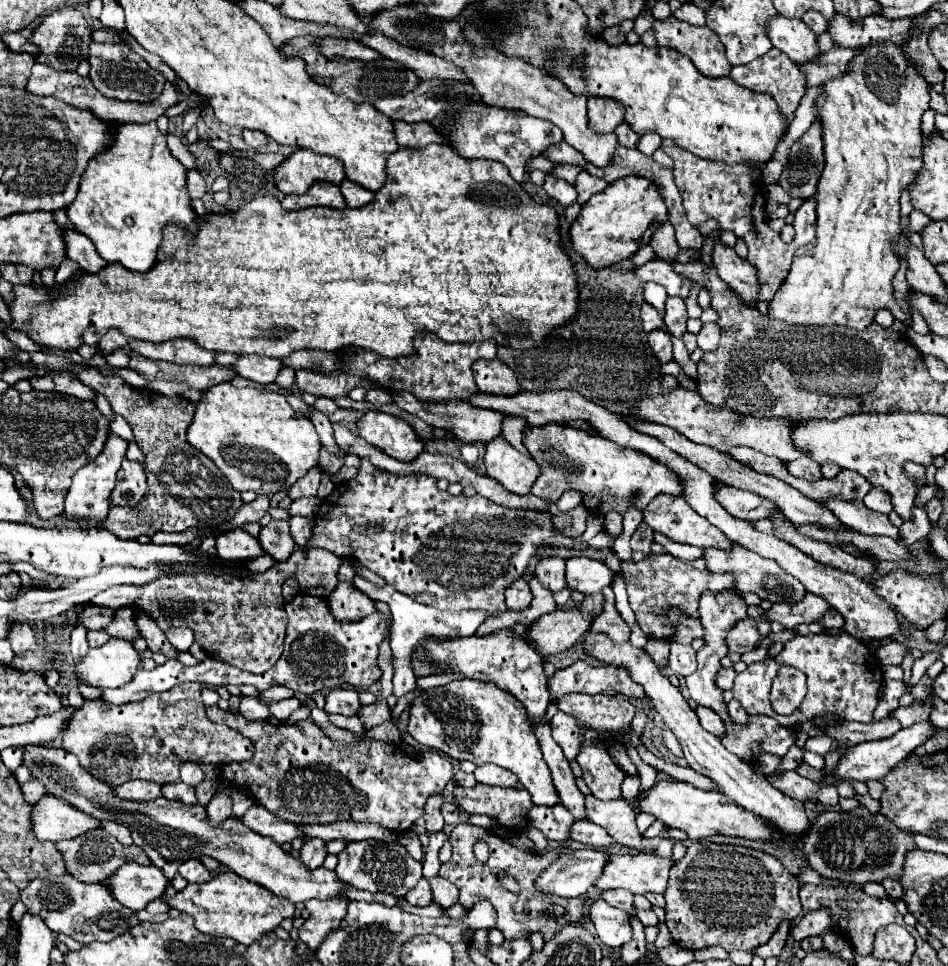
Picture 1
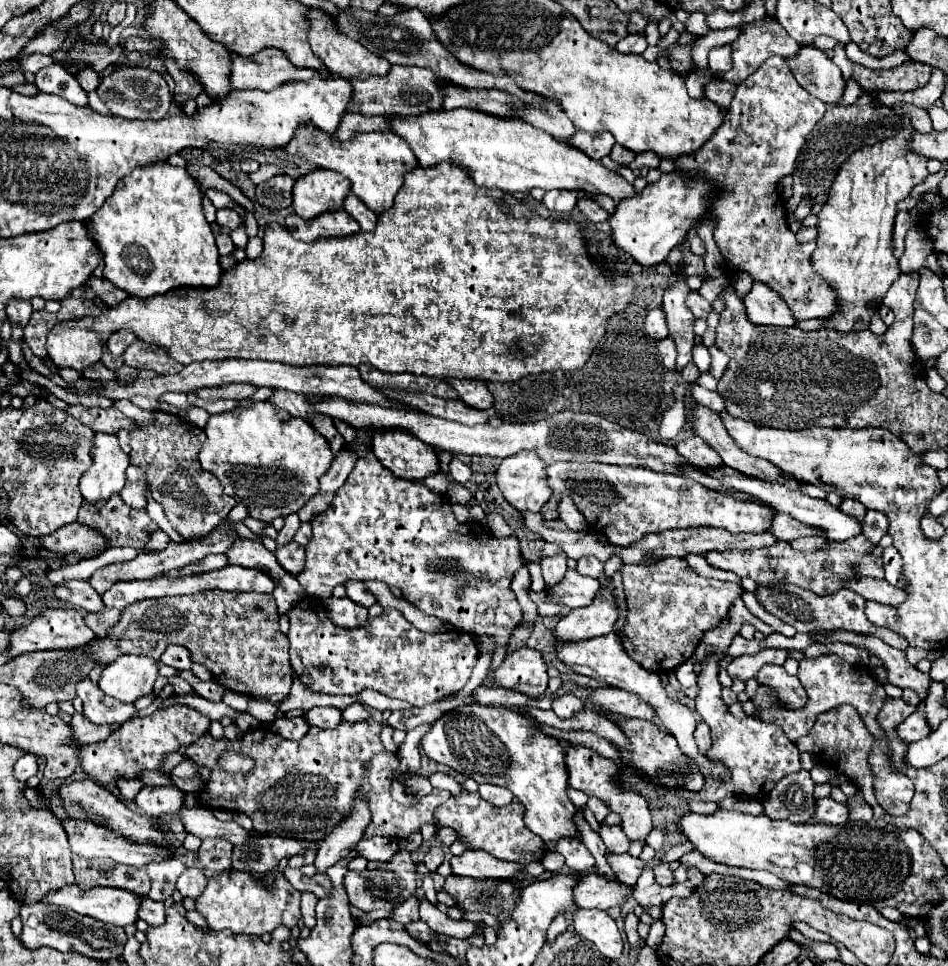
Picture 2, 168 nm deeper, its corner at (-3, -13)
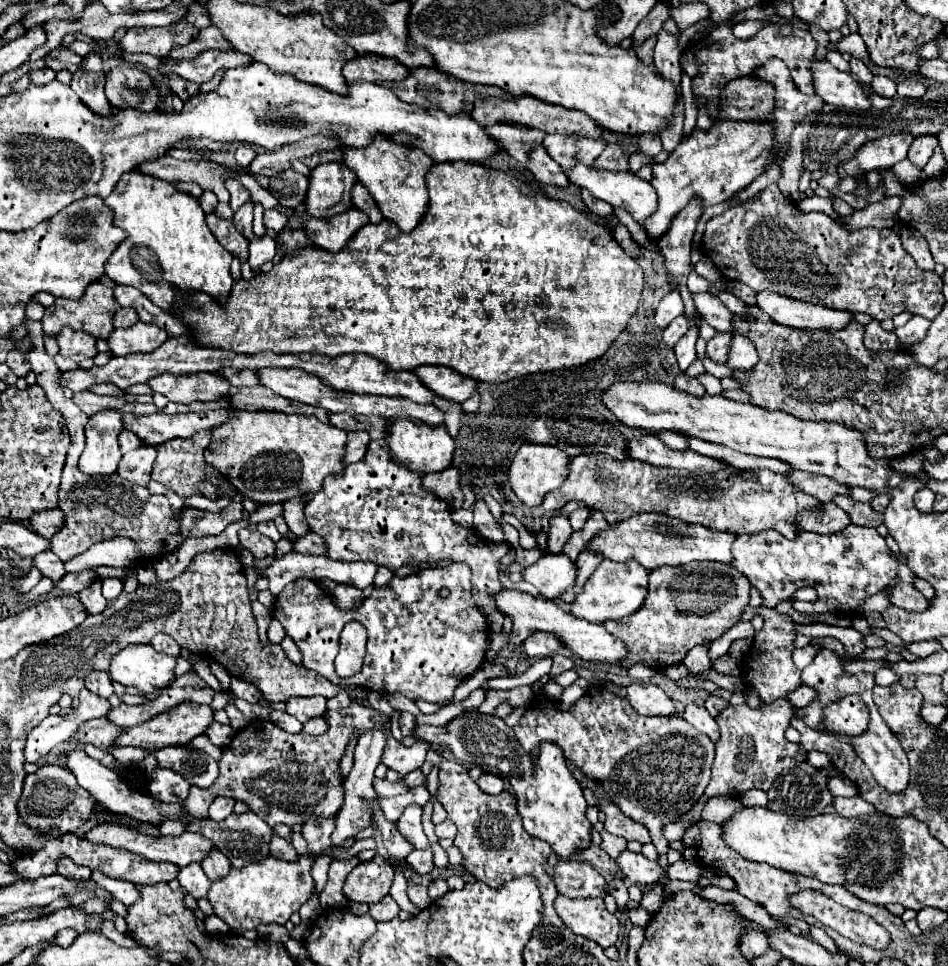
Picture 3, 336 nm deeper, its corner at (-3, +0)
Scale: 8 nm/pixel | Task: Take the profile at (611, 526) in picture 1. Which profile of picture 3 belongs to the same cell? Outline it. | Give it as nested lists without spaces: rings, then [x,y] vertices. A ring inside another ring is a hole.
[[[604,558],[600,566],[594,570],[594,574],[588,578],[584,592],[576,598],[572,604],[572,614],[578,618],[584,618],[594,624],[602,624],[604,620],[618,620],[624,616],[634,614],[640,610],[644,598],[646,598],[646,588],[648,588],[648,574],[650,570],[640,566],[634,560],[628,562],[612,562]]]

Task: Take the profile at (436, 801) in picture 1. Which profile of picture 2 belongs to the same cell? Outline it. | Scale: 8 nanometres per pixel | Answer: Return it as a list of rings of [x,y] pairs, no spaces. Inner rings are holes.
[[[432,845],[430,849],[428,849],[428,853],[426,853],[426,857],[424,857],[424,863],[426,863],[426,867],[430,869],[430,871],[436,871],[436,867],[444,861],[444,849],[442,847],[438,847],[438,845]]]

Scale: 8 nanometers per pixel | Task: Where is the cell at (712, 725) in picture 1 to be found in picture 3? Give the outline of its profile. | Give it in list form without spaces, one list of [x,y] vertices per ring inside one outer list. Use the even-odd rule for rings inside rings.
[[[688,704],[682,718],[686,722],[690,722],[694,728],[698,728],[700,732],[704,732],[712,742],[718,742],[720,738],[720,730],[718,730],[718,724],[716,720],[708,714],[708,710],[704,706],[698,706],[698,704]]]

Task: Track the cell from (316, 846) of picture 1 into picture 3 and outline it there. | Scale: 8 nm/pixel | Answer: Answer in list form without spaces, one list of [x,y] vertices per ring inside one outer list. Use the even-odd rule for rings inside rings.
[[[372,728],[366,734],[362,734],[358,738],[358,746],[356,746],[356,756],[354,756],[354,768],[350,772],[350,776],[344,780],[344,806],[336,818],[336,830],[332,836],[332,844],[340,846],[346,838],[356,836],[360,830],[364,830],[366,826],[372,824],[372,816],[368,810],[368,802],[376,800],[376,792],[372,788],[372,780],[374,780],[374,770],[382,760],[382,752],[386,746],[386,738],[388,738],[388,730],[386,728]]]

